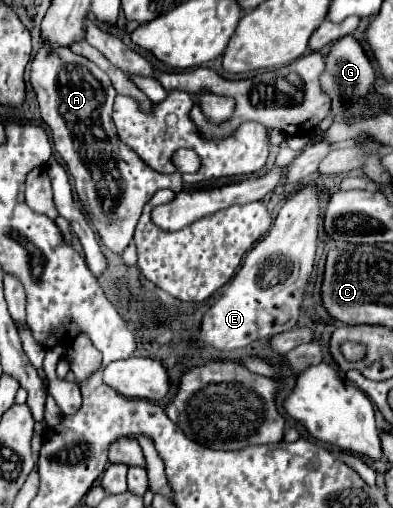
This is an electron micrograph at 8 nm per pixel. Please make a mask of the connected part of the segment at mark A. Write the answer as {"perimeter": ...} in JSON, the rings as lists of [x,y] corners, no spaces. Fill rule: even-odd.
{"perimeter":[[[41,41],[31,61],[31,85],[37,93],[41,119],[51,129],[53,147],[73,177],[87,217],[99,233],[101,243],[121,255],[129,247],[143,205],[153,193],[157,189],[183,191],[181,173],[155,173],[131,147],[121,145],[111,121],[111,107],[117,93],[107,73],[69,47],[51,49],[47,41]]]}

